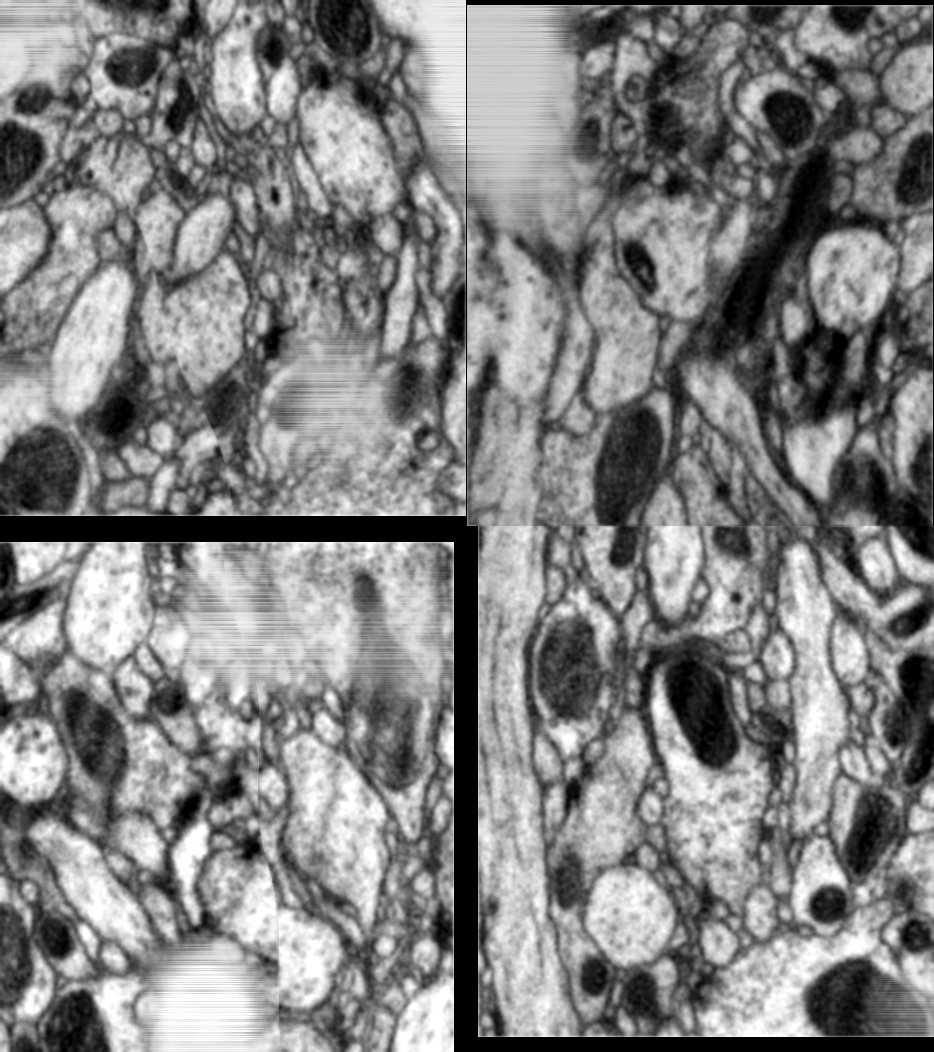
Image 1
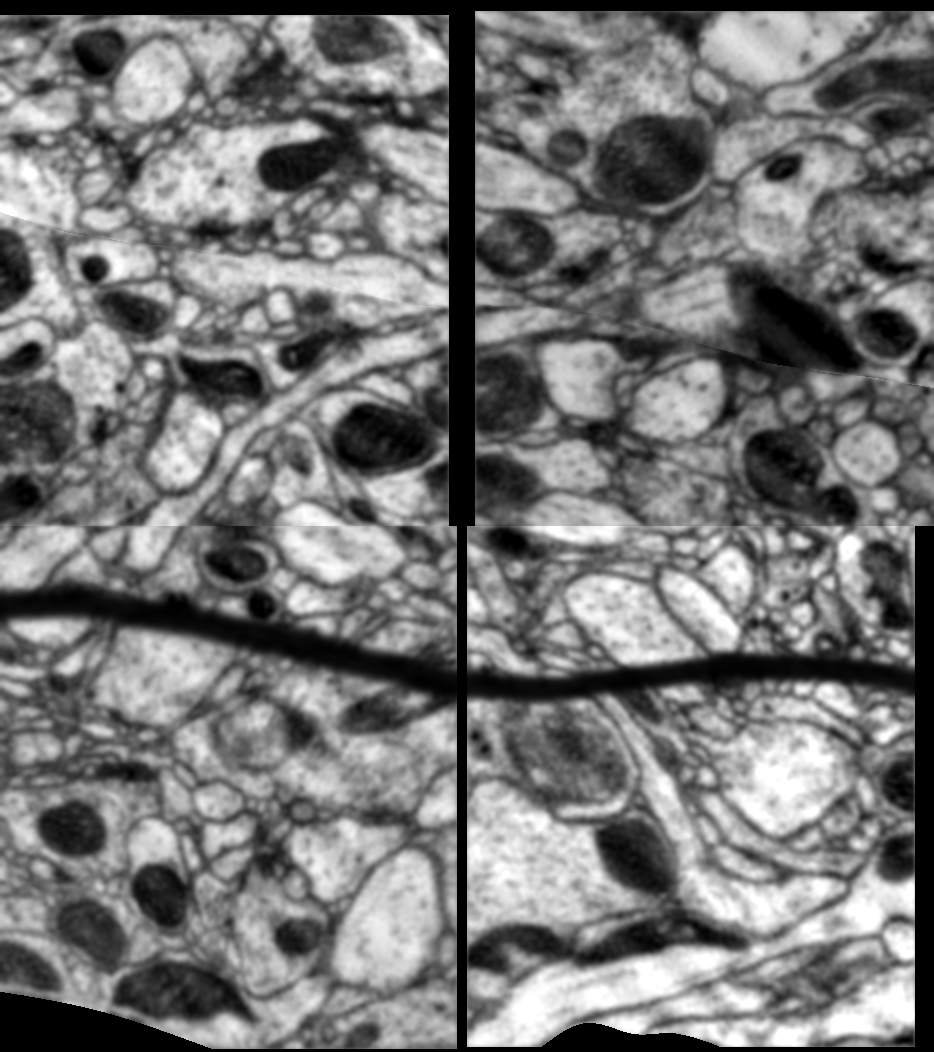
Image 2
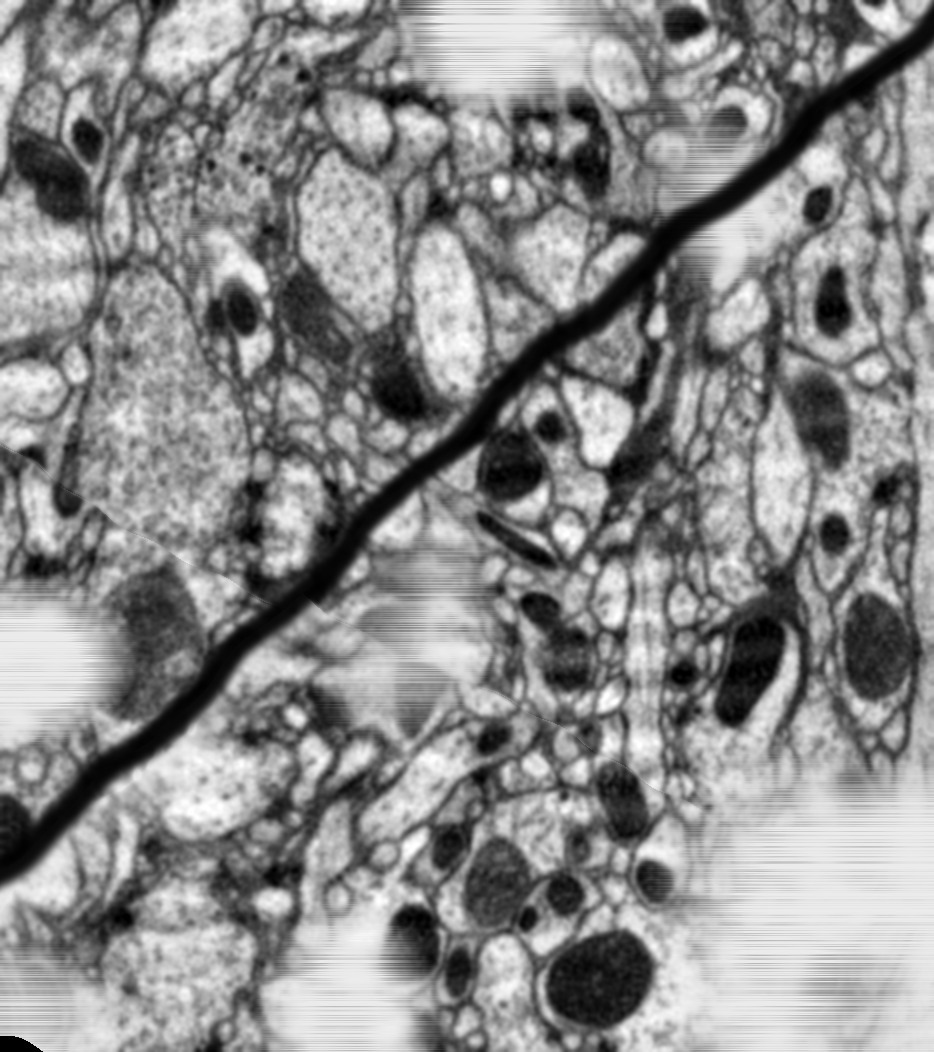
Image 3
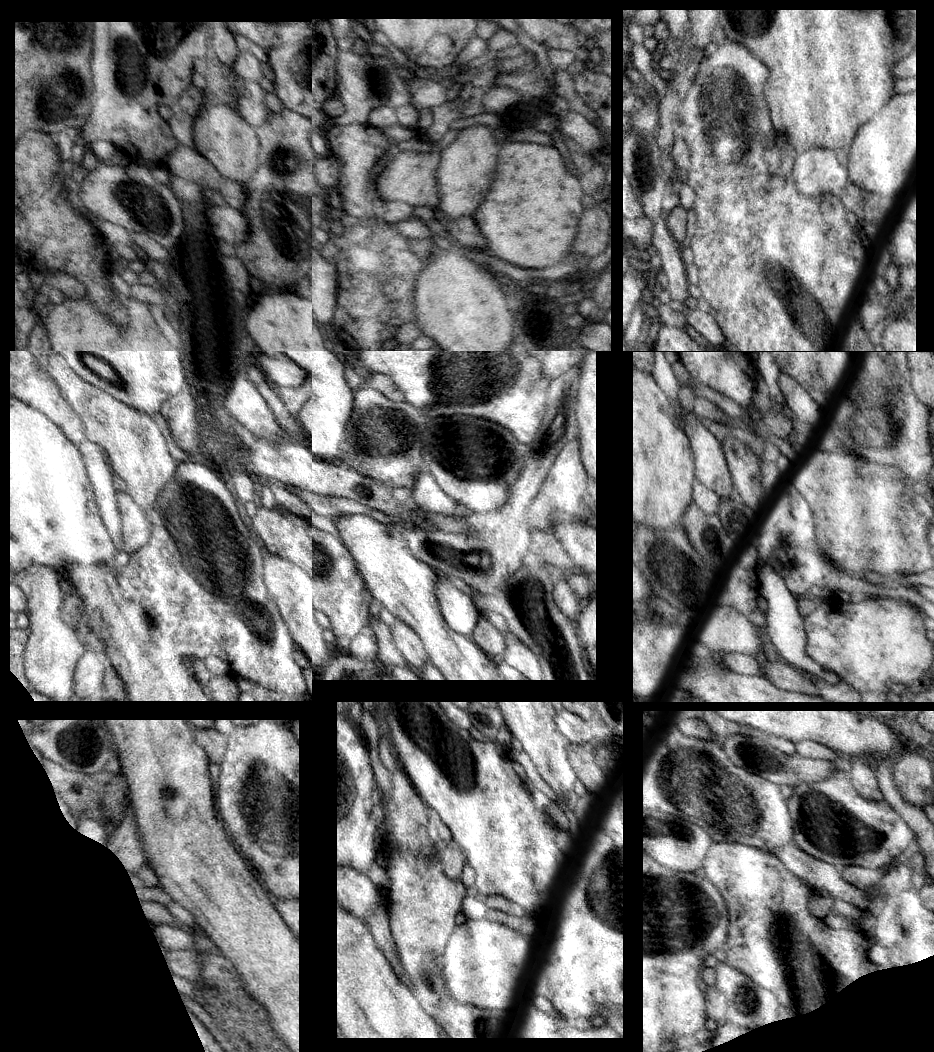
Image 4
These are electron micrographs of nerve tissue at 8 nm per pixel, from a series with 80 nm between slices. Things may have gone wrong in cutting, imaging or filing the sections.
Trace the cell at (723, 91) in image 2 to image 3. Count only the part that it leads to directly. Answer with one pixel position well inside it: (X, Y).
(869, 372)

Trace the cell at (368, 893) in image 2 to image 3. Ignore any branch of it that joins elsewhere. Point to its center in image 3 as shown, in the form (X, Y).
(33, 387)

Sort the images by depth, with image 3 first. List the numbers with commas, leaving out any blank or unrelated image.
3, 1, 4, 2

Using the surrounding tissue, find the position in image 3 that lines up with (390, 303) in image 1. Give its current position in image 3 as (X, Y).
(143, 186)

